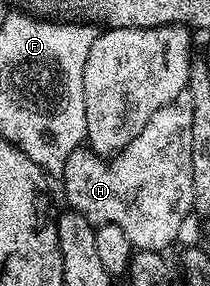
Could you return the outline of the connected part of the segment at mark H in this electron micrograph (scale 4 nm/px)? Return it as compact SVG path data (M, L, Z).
M170 103L156 109L148 125L117 155L106 158L89 149L74 151L64 165L60 182L69 210L88 217L95 227L116 225L128 237L131 248L149 253L174 247L176 240L170 235Z

